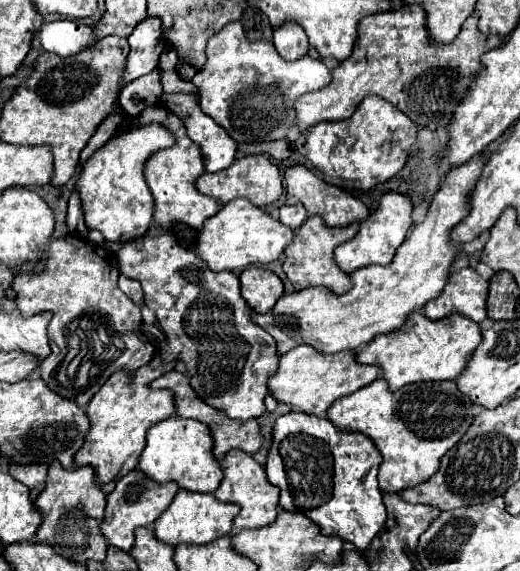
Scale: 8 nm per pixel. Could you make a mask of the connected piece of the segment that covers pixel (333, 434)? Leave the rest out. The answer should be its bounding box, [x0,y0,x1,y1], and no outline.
[265,413,387,551]

